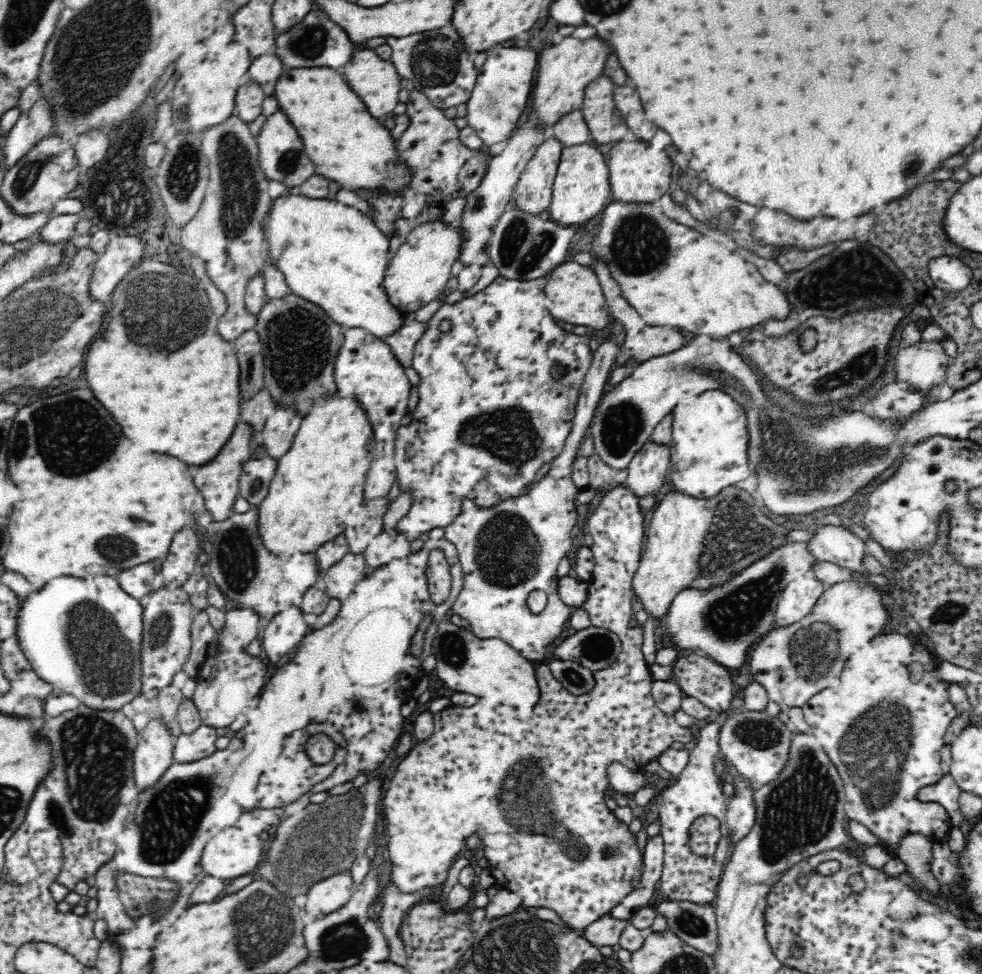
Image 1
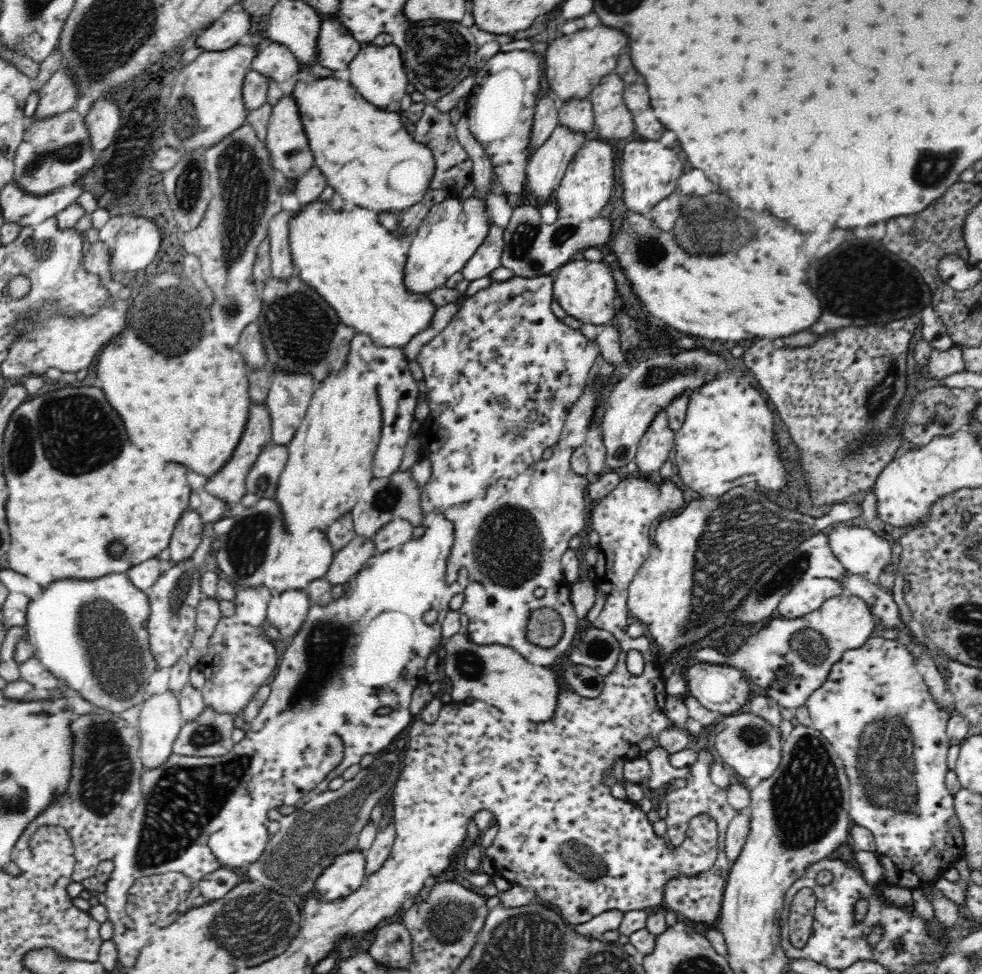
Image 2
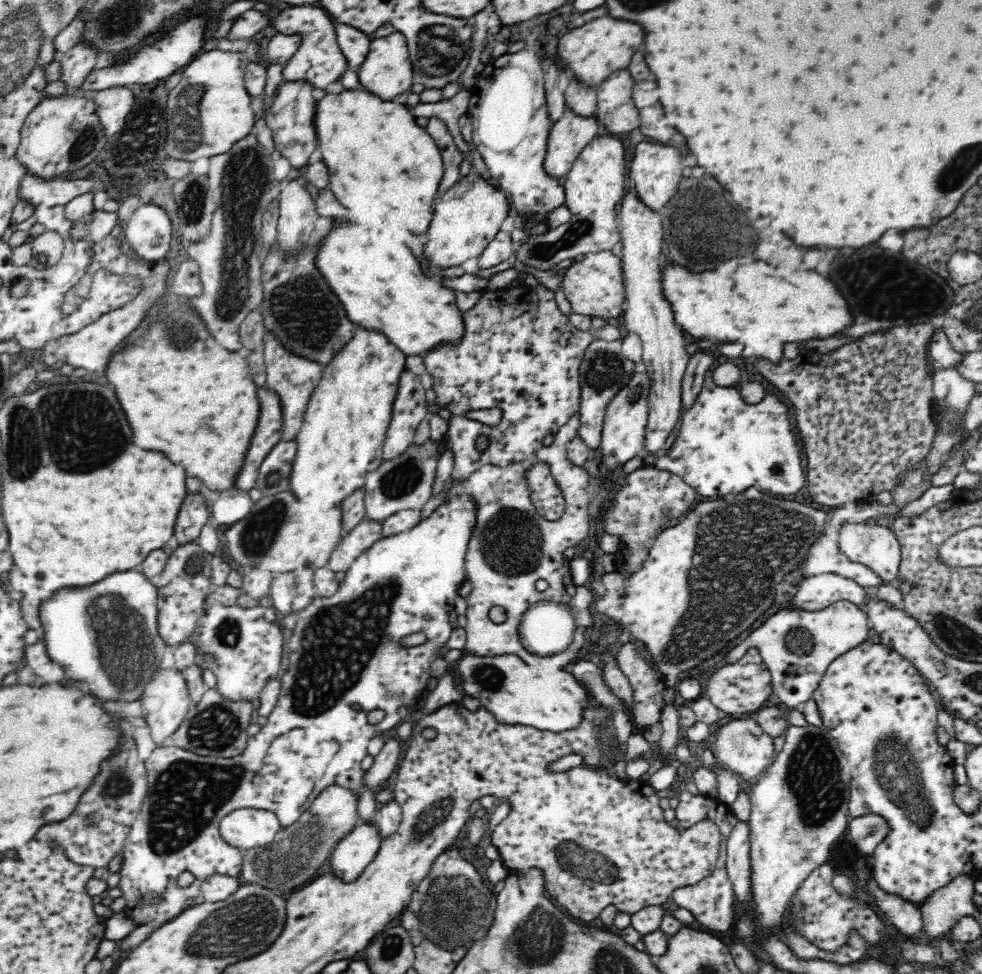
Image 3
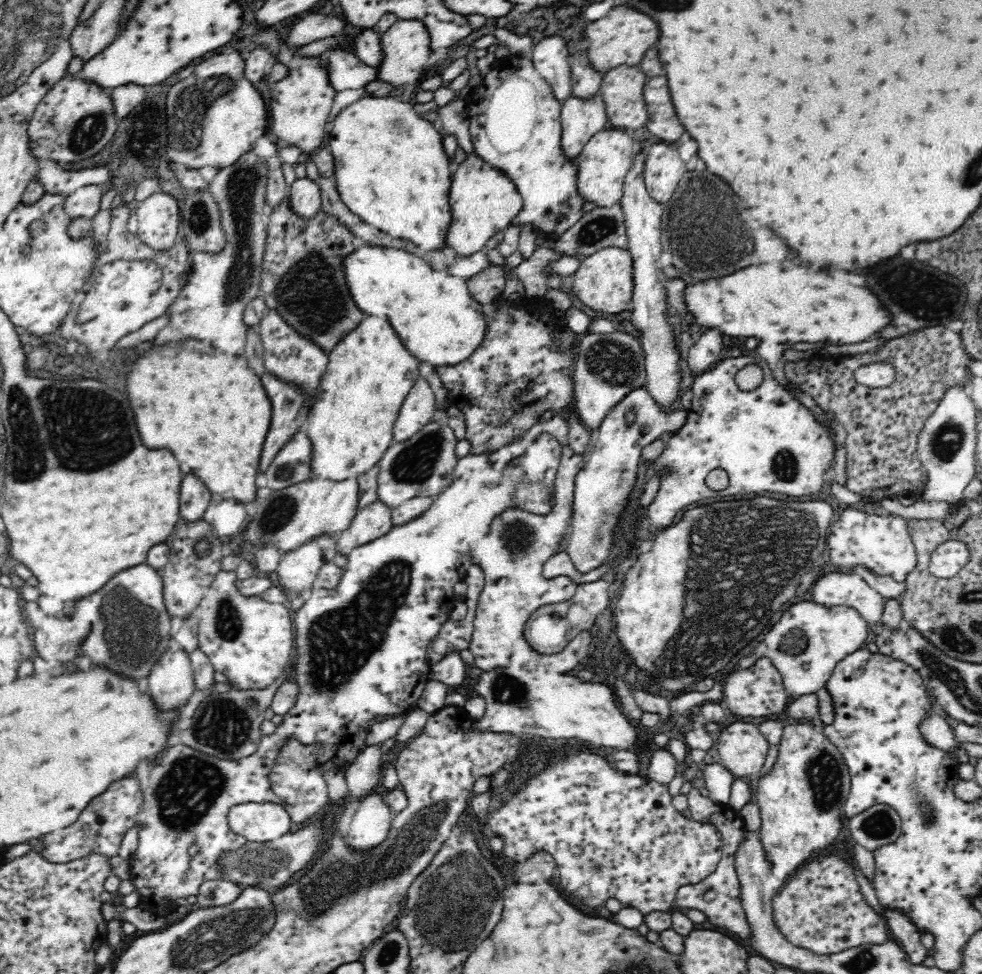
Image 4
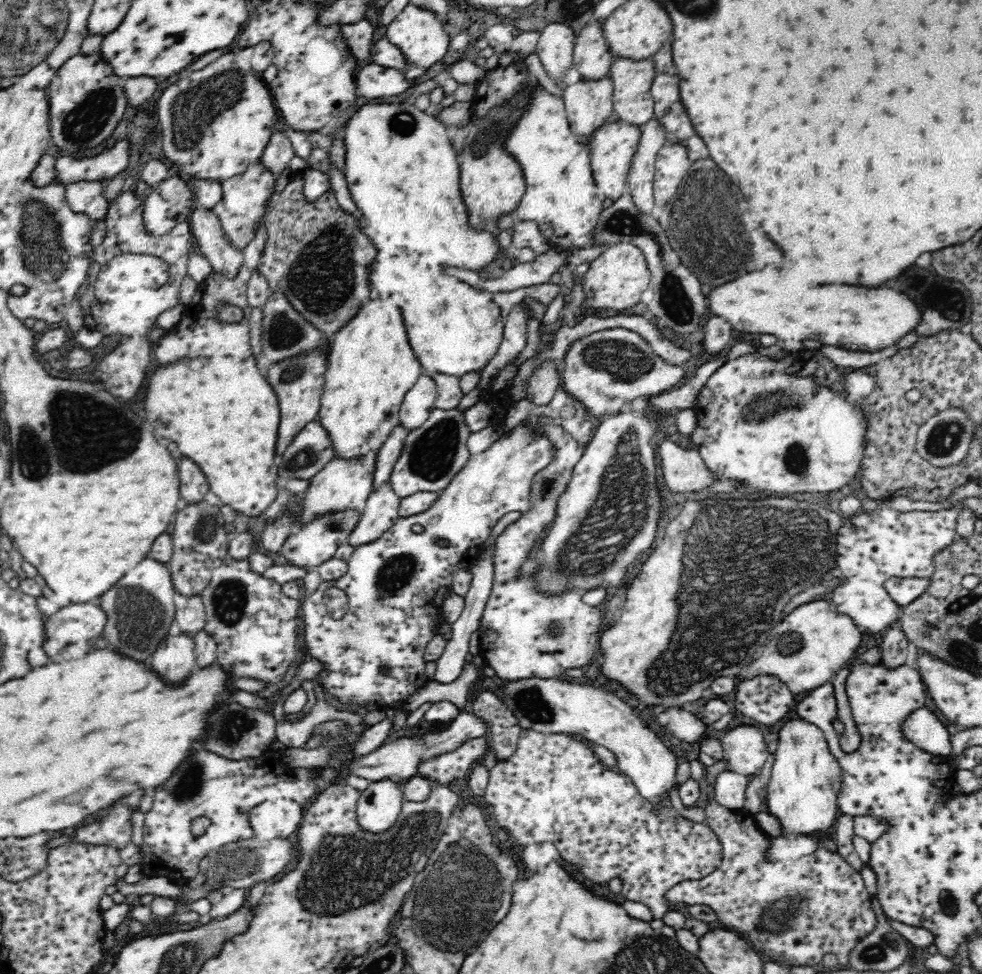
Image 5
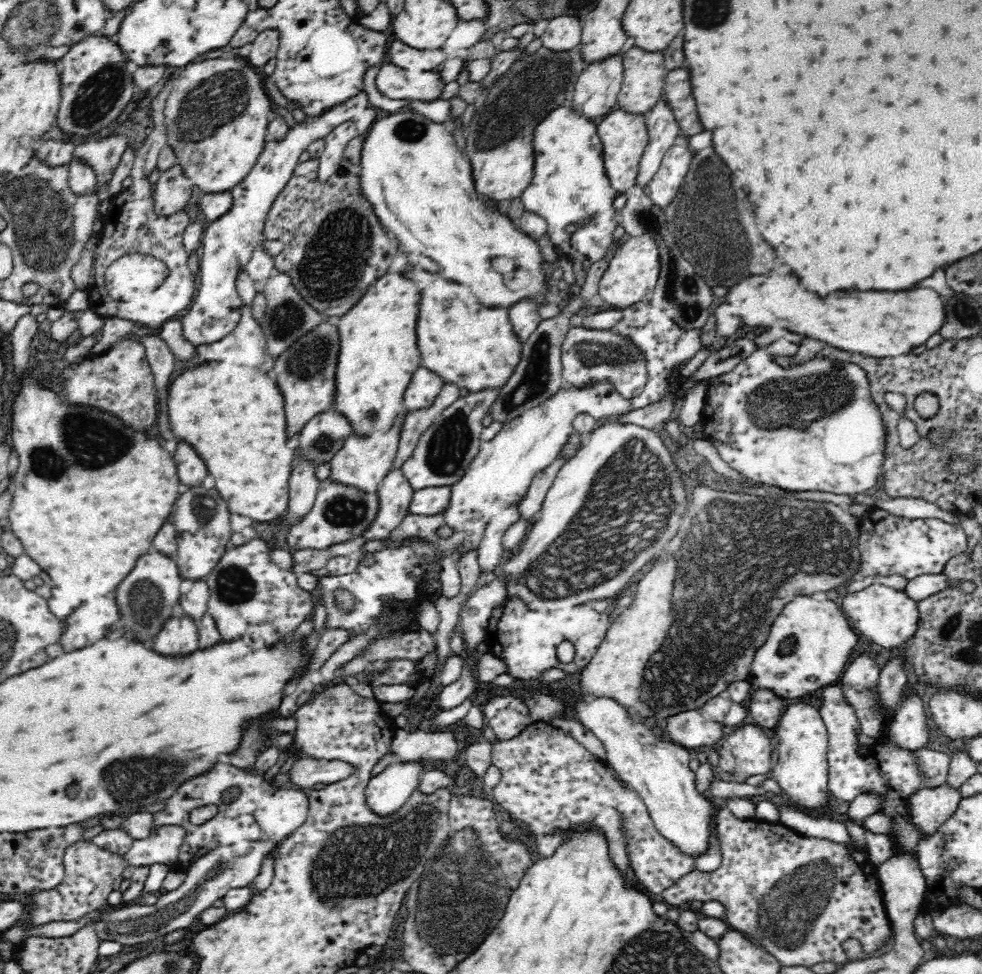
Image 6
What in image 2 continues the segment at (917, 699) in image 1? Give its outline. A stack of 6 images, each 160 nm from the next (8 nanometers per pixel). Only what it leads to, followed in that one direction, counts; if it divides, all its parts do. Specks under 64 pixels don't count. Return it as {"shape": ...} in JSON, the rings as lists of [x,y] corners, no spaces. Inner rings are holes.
{"shape":[[[883,636],[871,637],[864,646],[856,650],[847,650],[842,658],[832,665],[826,682],[808,697],[805,707],[808,709],[810,719],[812,719],[812,727],[826,737],[831,748],[838,753],[840,761],[844,765],[850,790],[849,816],[854,824],[860,825],[872,833],[877,846],[876,854],[879,856],[882,868],[884,868],[885,883],[910,889],[924,886],[926,882],[930,882],[936,876],[940,878],[942,870],[951,866],[952,860],[964,852],[961,846],[963,838],[959,818],[955,813],[952,795],[948,793],[946,783],[944,783],[945,776],[949,772],[946,756],[948,756],[948,748],[951,746],[947,735],[947,724],[955,712],[948,708],[942,708],[932,696],[923,675],[918,672],[916,657],[912,650],[900,640],[886,640]]]}

